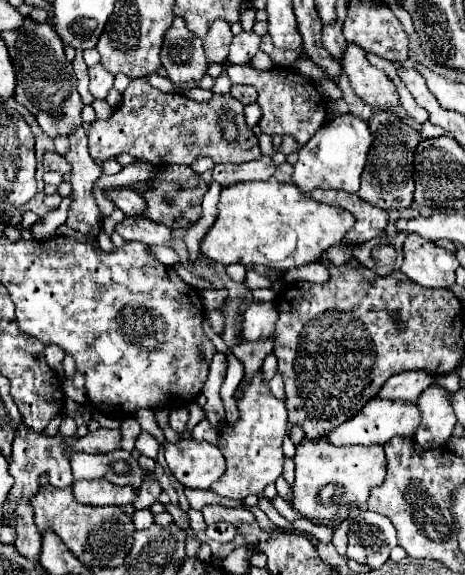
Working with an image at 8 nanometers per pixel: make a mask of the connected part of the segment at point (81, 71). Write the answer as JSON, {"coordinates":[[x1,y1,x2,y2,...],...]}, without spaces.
{"coordinates":[[76,50,76,58,74,58,72,66,74,66,76,76,78,76,78,92,80,92,80,96,82,96,82,102,84,102,86,106,90,106,90,104,94,102,94,98,90,96,90,90,88,90,88,66,86,66,80,50]]}

